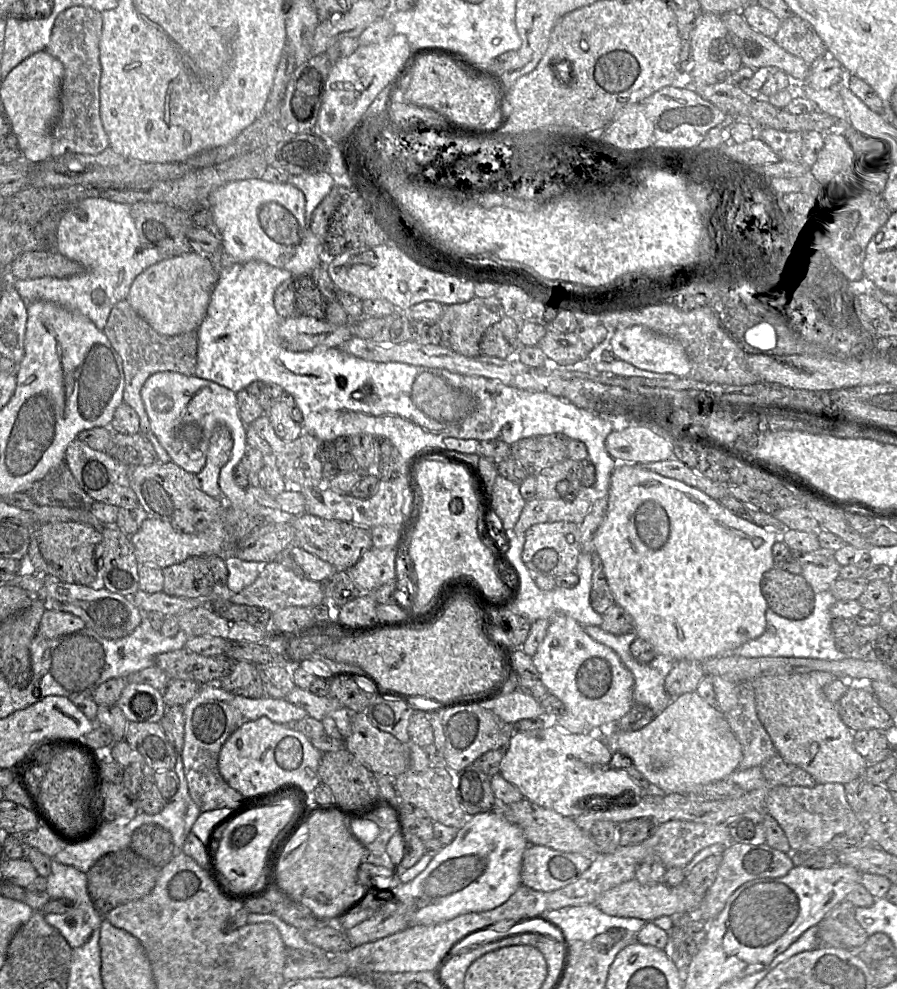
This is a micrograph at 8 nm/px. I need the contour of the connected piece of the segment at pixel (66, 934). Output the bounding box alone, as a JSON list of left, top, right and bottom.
[44,860,104,949]

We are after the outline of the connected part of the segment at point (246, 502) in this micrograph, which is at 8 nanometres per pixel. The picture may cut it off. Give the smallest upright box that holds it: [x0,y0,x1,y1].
[141,371,280,520]

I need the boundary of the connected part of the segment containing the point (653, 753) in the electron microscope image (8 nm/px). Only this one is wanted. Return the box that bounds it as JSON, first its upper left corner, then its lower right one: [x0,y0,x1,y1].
[611,692,743,795]

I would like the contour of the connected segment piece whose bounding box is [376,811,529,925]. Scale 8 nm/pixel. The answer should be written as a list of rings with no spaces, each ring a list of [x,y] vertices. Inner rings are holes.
[[[487,811],[468,817],[455,839],[443,846],[425,870],[412,881],[393,888],[390,901],[382,905],[376,913],[402,914],[408,918],[411,925],[434,925],[463,914],[492,910],[506,902],[522,885],[522,858],[528,845],[521,828],[507,821],[497,811]]]

